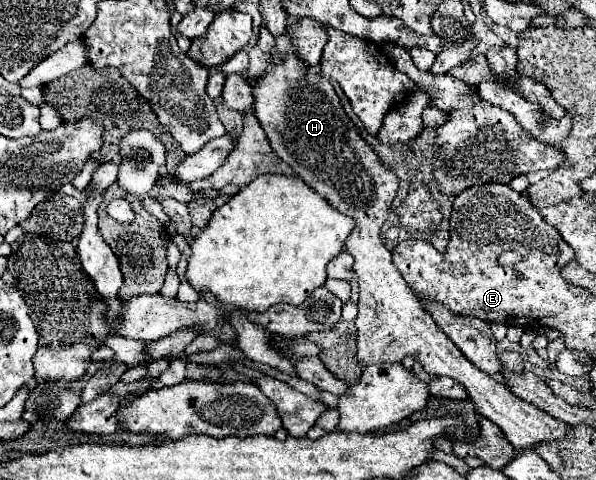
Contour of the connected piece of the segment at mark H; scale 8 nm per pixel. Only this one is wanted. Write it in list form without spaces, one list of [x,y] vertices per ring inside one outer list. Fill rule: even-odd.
[[[288,17],[288,31],[276,37],[276,47],[272,49],[274,63],[270,71],[252,85],[254,113],[264,127],[274,153],[336,211],[356,221],[344,247],[354,257],[360,289],[358,317],[354,321],[358,329],[358,361],[362,365],[398,363],[408,353],[416,353],[418,361],[426,367],[426,373],[446,375],[462,383],[470,399],[476,403],[476,411],[496,423],[516,451],[532,449],[544,441],[566,439],[570,433],[568,423],[522,401],[506,385],[498,385],[498,381],[490,381],[486,373],[474,369],[474,365],[458,353],[456,345],[450,343],[444,331],[424,311],[420,299],[398,273],[392,263],[392,253],[384,247],[380,229],[392,211],[400,179],[362,139],[354,121],[342,109],[332,83],[316,67],[304,65],[294,55],[288,33],[298,21],[300,19],[296,17]]]

